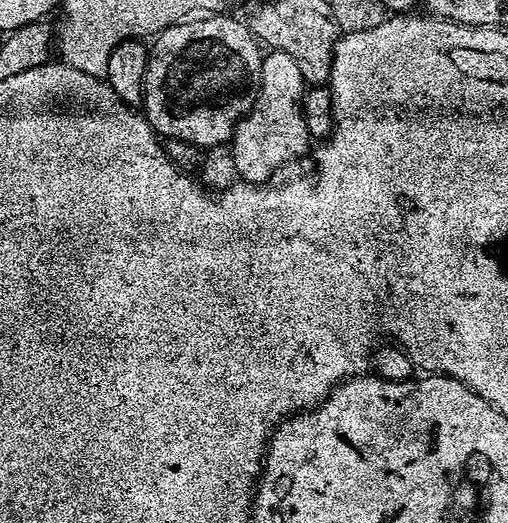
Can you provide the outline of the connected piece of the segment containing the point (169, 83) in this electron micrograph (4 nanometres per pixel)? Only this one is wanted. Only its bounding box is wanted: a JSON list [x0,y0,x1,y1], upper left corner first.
[142,16,262,148]

